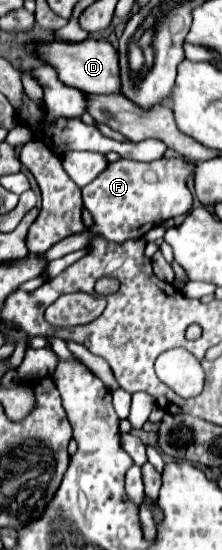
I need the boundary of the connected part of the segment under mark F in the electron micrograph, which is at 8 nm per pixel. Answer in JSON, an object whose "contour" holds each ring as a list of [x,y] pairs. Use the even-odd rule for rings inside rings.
{"contour":[[[160,158],[156,162],[132,162],[132,160],[118,160],[108,164],[108,168],[88,186],[82,188],[84,206],[92,214],[92,226],[86,232],[72,234],[58,244],[54,244],[44,256],[46,260],[56,260],[68,252],[88,248],[92,238],[102,236],[108,242],[122,244],[124,240],[138,240],[144,238],[148,230],[166,220],[188,214],[192,208],[192,192],[188,188],[188,178],[194,176],[194,168],[184,162],[182,158]]]}

